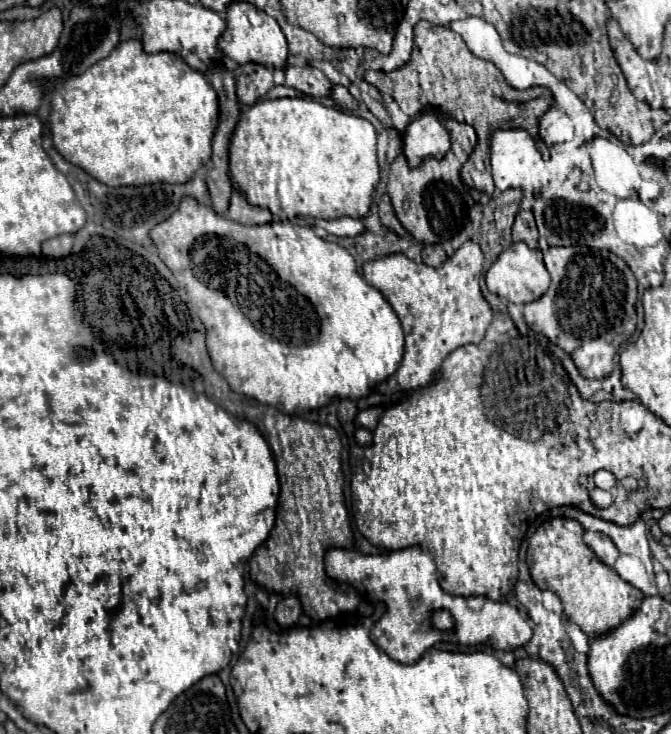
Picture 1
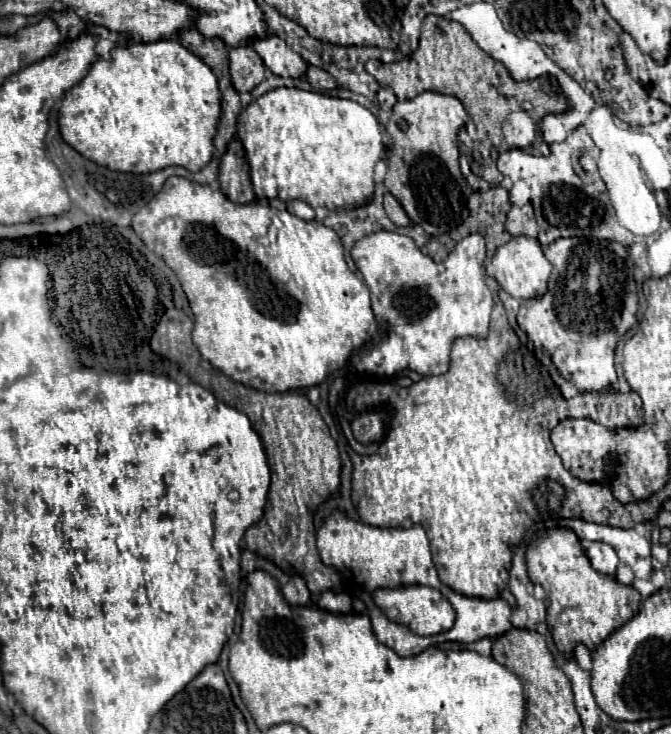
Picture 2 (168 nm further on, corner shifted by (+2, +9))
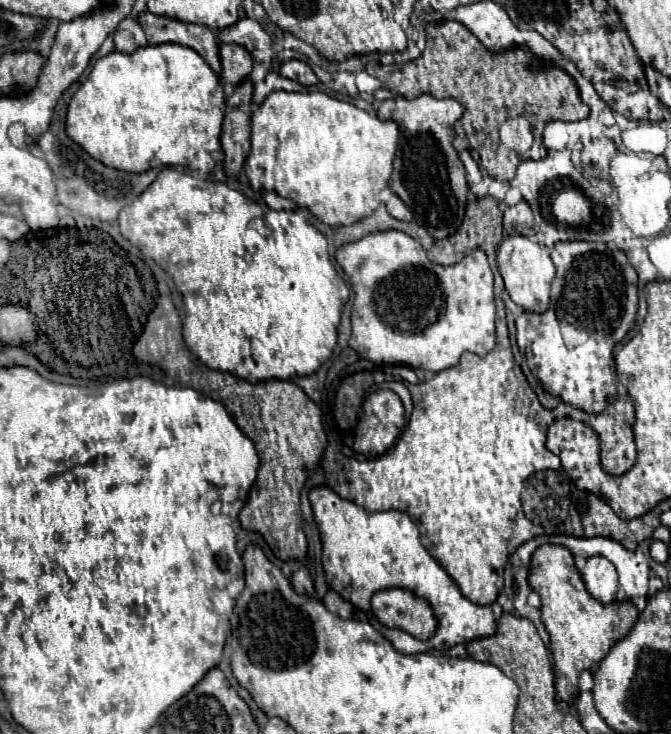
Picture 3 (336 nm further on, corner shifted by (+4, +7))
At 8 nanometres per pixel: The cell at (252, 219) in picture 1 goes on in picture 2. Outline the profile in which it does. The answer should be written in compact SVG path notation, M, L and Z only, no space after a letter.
M234 136L230 140L230 144L226 146L226 152L222 154L218 180L220 180L222 192L230 200L234 200L238 204L246 204L246 202L254 200L250 168L248 168L246 154L244 154L244 148L242 148L242 142L238 136Z

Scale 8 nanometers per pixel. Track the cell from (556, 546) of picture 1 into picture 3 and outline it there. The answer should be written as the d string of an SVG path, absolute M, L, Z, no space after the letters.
M542 544L532 554L528 582L542 598L542 622L550 634L550 650L554 656L556 672L556 696L558 700L572 700L578 692L578 676L582 670L598 664L612 644L628 634L638 618L638 608L632 600L602 604L588 590L574 564L572 552L566 546Z

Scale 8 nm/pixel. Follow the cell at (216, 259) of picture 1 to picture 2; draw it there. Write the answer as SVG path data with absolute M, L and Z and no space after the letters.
M170 176L154 200L134 214L132 230L178 276L194 312L192 340L202 358L236 382L262 392L316 386L378 332L368 286L348 270L334 230L316 220L302 220L267 203L236 204L208 184Z

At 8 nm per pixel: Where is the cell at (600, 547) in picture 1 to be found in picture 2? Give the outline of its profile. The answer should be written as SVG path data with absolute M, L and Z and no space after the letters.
M592 542L590 548L586 550L586 556L592 564L592 568L600 574L606 576L614 576L616 568L618 568L618 556L614 552L612 546L604 544L604 542Z

